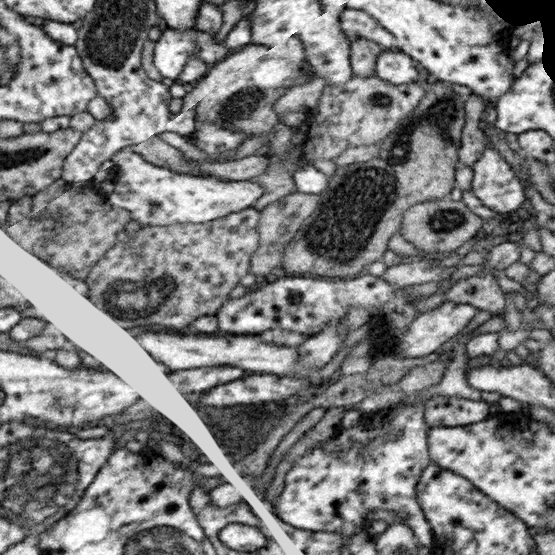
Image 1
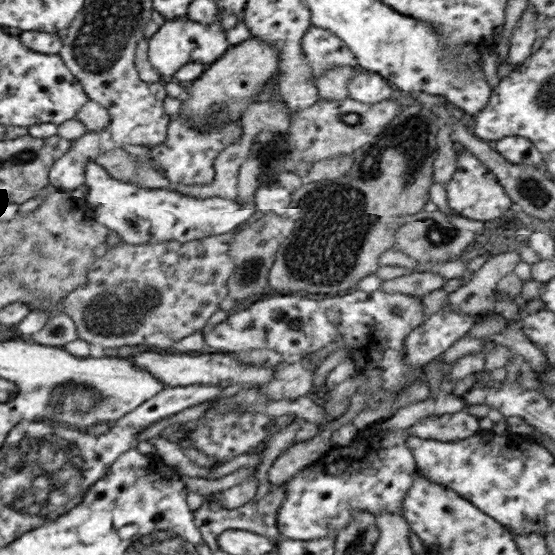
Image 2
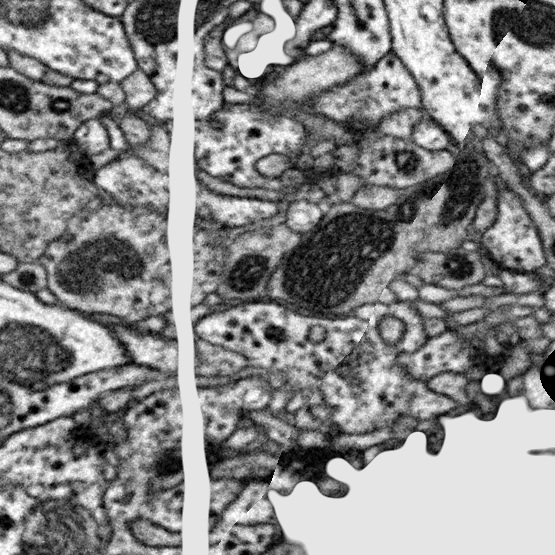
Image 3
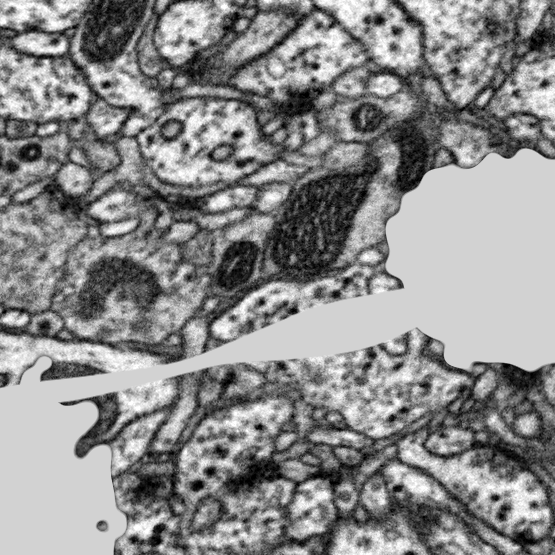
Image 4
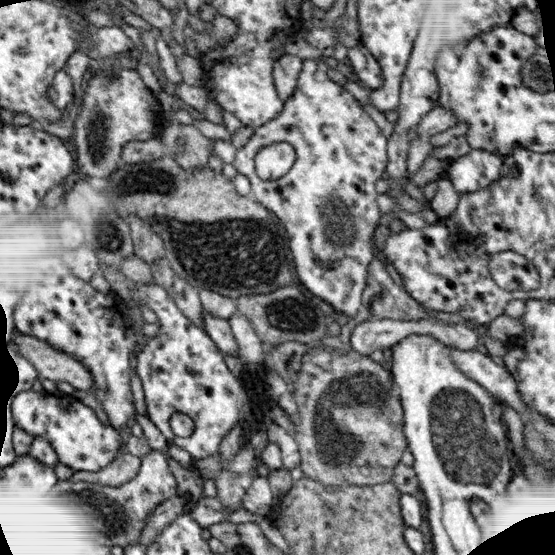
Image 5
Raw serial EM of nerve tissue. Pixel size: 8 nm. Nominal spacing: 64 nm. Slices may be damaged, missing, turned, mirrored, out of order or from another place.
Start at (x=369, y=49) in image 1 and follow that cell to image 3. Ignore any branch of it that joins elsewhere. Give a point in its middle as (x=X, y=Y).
(x=401, y=125)

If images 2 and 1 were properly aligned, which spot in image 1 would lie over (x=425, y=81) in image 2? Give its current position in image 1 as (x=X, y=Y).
(x=451, y=69)

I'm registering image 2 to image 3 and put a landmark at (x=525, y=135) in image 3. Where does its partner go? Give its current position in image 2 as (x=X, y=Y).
(x=461, y=86)

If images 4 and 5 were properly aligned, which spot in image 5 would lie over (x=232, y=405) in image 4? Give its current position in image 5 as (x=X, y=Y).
(x=404, y=283)

